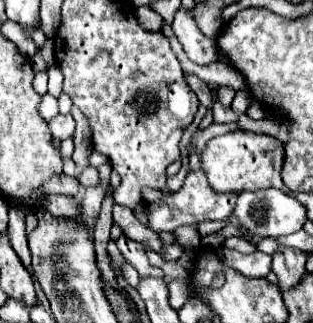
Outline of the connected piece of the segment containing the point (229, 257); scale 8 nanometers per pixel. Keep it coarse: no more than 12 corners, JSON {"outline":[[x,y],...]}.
{"outline":[[221,251],[227,267],[245,277],[267,277],[273,257],[263,251],[243,255]]}

